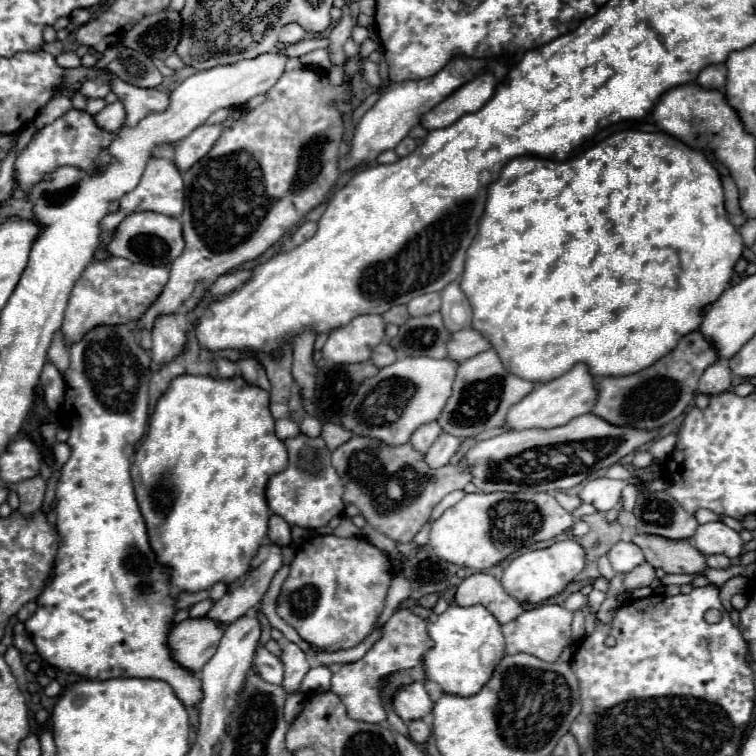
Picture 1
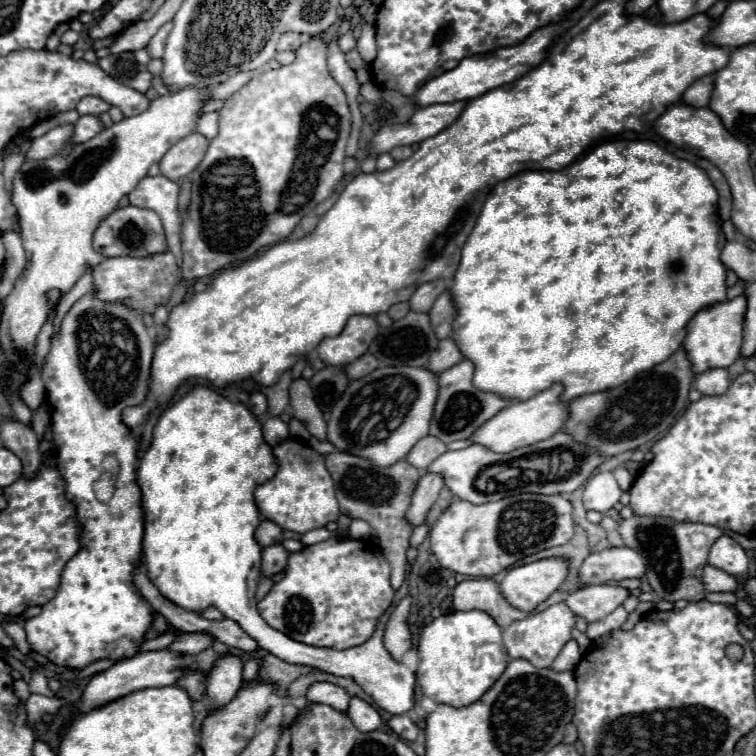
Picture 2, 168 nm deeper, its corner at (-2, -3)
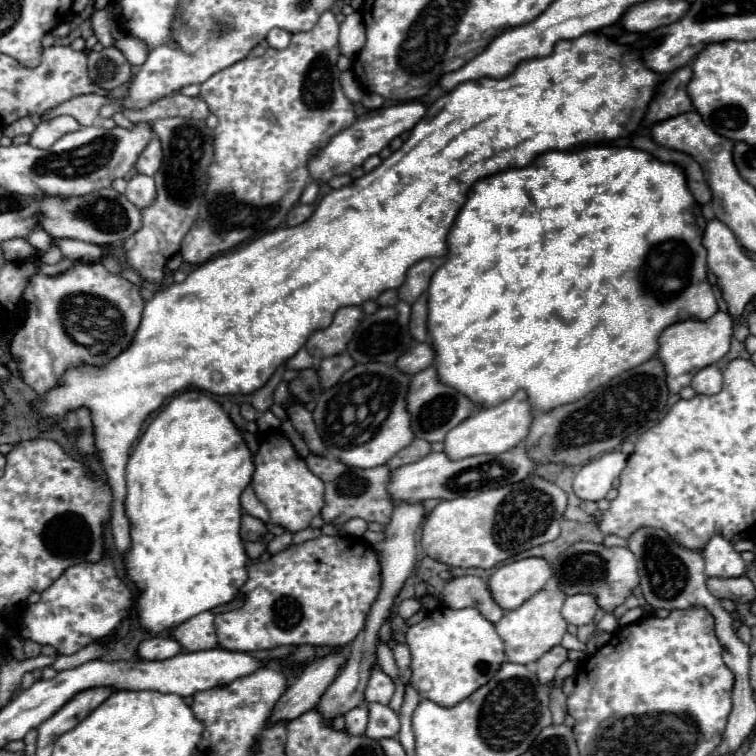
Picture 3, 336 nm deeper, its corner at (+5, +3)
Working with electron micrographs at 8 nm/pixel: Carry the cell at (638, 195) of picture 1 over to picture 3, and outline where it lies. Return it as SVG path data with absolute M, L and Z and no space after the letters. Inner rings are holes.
M587 147L569 153L547 151L527 167L505 169L501 173L495 173L493 177L477 181L447 237L449 245L447 261L433 273L427 289L427 307L429 307L427 329L431 335L431 345L435 349L437 379L443 385L453 385L453 389L457 389L459 393L465 393L465 397L469 397L477 407L499 405L501 401L513 397L513 393L523 389L527 393L531 411L547 413L553 411L555 407L579 401L593 389L609 383L609 379L649 361L659 349L657 337L665 327L685 319L707 321L709 317L713 317L713 313L717 313L717 301L707 281L707 265L705 265L707 251L703 249L701 239L697 239L699 229L695 225L695 207L697 203L687 189L683 169L673 163L661 163L653 159L649 153L639 149ZM651 273L663 273L665 281L659 289L653 289L657 281L651 279ZM587 299L591 303L591 309L579 315L575 303Z

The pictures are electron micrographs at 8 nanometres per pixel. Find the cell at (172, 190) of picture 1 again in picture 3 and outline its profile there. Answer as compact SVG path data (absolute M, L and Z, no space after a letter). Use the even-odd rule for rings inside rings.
M135 175L133 179L129 179L127 189L125 189L125 197L137 207L151 205L153 199L155 199L155 181L153 181L153 177Z

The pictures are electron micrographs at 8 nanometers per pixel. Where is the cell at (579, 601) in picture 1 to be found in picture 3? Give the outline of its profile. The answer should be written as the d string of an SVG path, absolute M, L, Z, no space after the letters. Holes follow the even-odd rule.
M571 595L565 599L565 603L561 607L561 615L567 623L581 627L581 625L587 625L593 621L597 609L599 607L591 595Z

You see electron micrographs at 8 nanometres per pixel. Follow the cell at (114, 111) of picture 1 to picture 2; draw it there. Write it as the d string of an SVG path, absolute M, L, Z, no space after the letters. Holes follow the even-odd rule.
M84 115L74 123L74 143L86 143L88 139L92 139L94 135L98 135L104 129L100 117L96 115Z

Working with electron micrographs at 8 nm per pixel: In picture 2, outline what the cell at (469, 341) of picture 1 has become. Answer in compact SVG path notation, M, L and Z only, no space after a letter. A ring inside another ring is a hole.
M442 339L438 343L438 349L430 357L428 369L434 373L440 373L440 371L446 371L448 367L454 367L462 359L464 357L460 355L460 347L456 347L456 343L452 343L452 339Z

